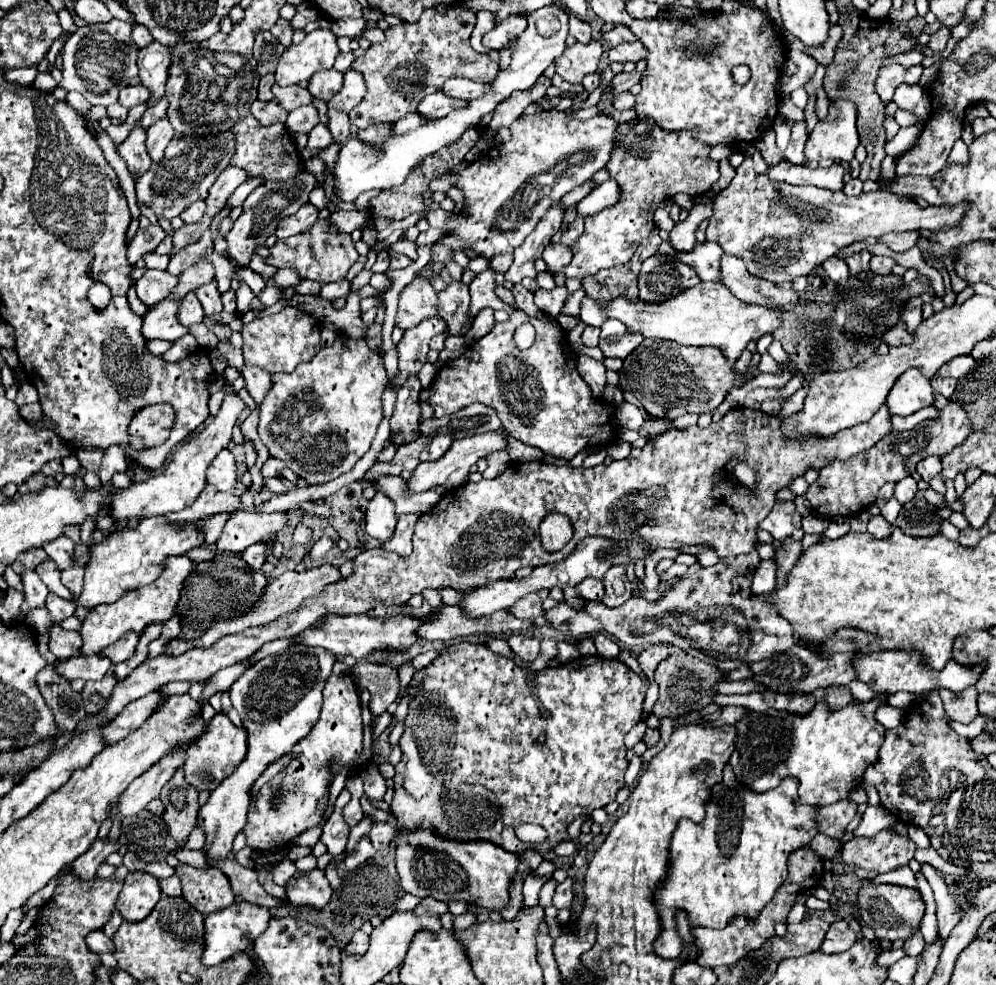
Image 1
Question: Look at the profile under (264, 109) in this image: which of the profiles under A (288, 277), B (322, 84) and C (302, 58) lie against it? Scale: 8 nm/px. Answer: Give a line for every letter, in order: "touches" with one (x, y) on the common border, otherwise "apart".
A: apart
B: apart
C: apart

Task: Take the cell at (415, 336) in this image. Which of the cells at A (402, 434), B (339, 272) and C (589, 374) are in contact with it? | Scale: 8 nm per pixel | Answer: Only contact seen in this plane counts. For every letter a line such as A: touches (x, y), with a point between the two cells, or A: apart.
A: touches (406, 379)
B: apart
C: apart

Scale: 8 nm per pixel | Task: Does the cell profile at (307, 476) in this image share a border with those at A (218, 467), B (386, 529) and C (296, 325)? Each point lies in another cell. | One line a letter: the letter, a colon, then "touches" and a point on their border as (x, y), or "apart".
A: apart
B: apart
C: touches (298, 364)

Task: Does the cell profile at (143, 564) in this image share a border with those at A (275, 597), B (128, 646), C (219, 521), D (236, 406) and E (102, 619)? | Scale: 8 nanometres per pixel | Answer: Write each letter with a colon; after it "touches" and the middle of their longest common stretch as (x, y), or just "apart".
A: apart
B: apart
C: touches (201, 531)
D: touches (151, 515)
E: touches (142, 586)

